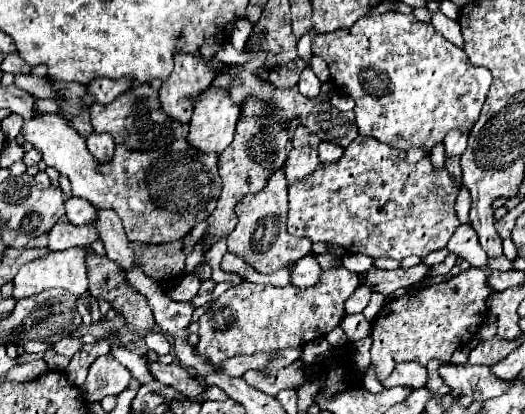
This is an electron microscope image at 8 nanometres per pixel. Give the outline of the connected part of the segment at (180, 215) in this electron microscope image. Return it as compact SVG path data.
M56 114L26 120L22 134L44 154L48 166L70 178L74 196L88 200L98 210L116 210L132 242L166 244L182 240L216 208L220 192L214 188L212 180L214 154L190 148L188 140L178 140L154 152L134 152L118 144L112 160L100 164L88 152L84 138Z

